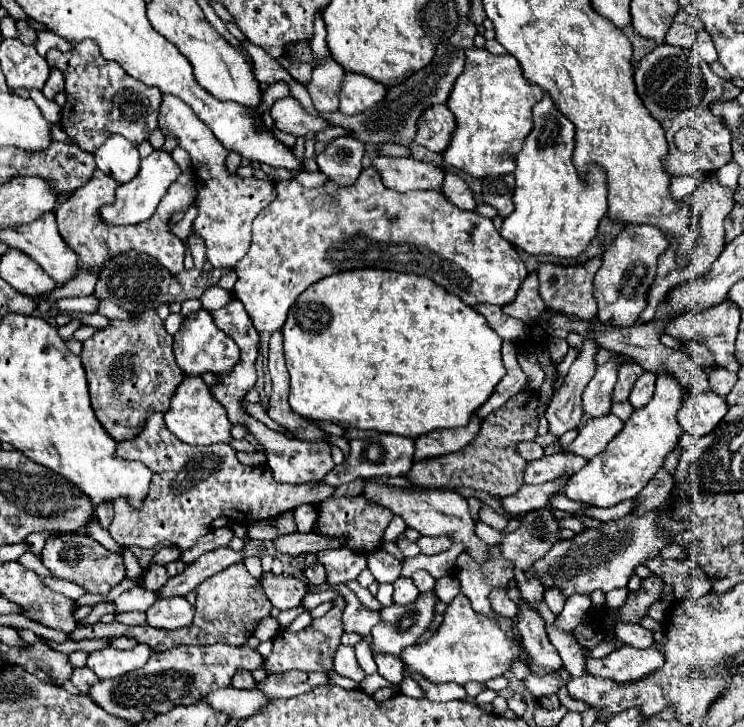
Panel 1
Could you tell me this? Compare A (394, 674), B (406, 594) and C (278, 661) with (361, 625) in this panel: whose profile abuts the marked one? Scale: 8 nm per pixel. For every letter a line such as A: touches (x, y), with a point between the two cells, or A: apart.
A: apart
B: apart
C: touches (342, 612)

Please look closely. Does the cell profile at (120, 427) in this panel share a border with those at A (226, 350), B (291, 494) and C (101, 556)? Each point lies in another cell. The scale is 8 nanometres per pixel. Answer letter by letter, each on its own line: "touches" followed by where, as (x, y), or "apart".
A: touches (174, 356)
B: touches (142, 426)
C: apart

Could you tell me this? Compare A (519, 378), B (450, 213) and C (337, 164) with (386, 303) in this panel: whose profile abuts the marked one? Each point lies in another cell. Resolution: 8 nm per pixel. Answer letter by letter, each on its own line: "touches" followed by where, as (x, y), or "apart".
A: touches (500, 380)
B: touches (382, 269)
C: apart

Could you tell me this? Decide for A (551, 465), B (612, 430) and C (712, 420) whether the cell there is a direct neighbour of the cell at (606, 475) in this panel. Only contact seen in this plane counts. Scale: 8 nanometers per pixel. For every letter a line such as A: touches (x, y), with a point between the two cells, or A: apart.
A: touches (580, 468)
B: touches (607, 443)
C: touches (677, 419)

